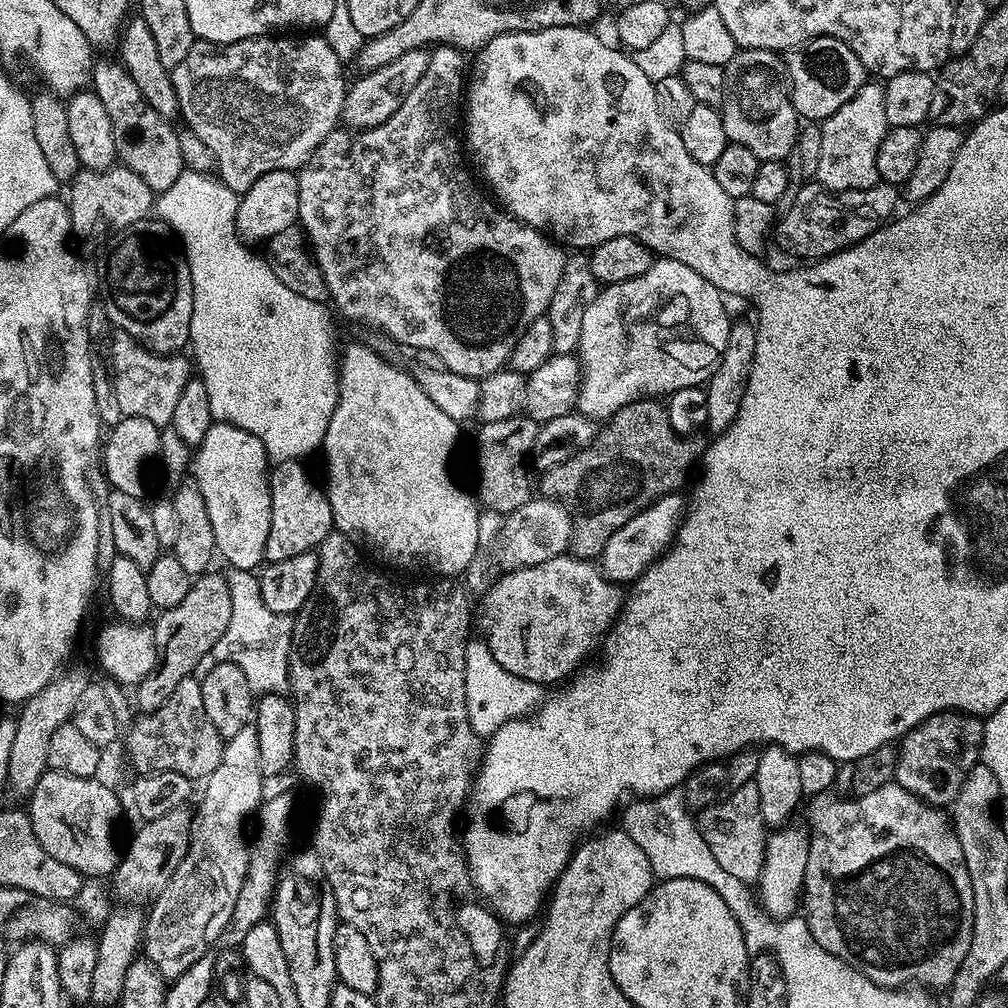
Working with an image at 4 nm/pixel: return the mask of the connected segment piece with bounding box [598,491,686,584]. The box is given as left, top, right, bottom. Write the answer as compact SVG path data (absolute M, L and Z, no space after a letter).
M679 491L671 492L668 496L658 498L650 506L646 506L626 526L614 530L606 542L606 546L600 551L598 567L610 580L624 584L634 582L645 572L652 563L660 559L672 541L675 540L680 530L680 521L684 518L686 511L686 500L680 497Z

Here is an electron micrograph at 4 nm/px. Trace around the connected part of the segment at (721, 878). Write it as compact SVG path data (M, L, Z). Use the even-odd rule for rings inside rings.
M679 789L657 793L653 797L637 799L630 805L624 814L623 831L630 834L634 842L642 847L642 852L650 860L652 873L657 879L674 877L694 878L695 881L706 883L714 889L729 907L739 929L742 930L743 941L749 955L771 954L774 957L780 955L780 947L772 944L775 935L780 932L780 921L773 919L763 907L761 907L753 889L742 882L734 874L727 873L717 861L714 854L707 846L704 836L692 832L692 826L688 824L691 815L687 807L685 795Z

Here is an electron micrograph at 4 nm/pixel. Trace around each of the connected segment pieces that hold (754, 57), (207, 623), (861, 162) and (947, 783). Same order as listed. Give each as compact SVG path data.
M745 48L737 51L733 59L726 65L726 71L729 78L728 99L724 101L722 115L729 141L754 150L754 154L762 162L765 160L787 161L788 155L793 155L796 147L798 117L792 105L792 93L788 91L785 61L770 50Z
M209 570L197 577L184 596L184 600L172 608L163 609L156 624L153 623L156 652L159 656L156 667L135 687L135 705L143 713L153 712L165 704L182 678L193 675L194 669L211 653L217 640L224 634L232 614L232 600L226 577L216 570Z
M866 82L858 90L858 94L854 94L854 98L846 102L846 106L838 106L838 110L834 110L834 114L827 116L820 124L822 150L818 157L815 183L829 188L831 192L866 190L881 183L878 174L878 148L882 146L888 130L884 84Z
M949 710L927 716L921 724L908 729L899 741L895 783L933 808L947 809L955 802L969 771L975 769L981 759L984 726L981 717L968 712Z

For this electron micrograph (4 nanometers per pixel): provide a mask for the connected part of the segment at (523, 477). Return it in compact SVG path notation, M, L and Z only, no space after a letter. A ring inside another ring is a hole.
M517 414L515 416L507 416L501 420L495 420L494 422L483 422L479 427L480 429L476 432L476 468L480 471L480 496L478 492L479 503L483 505L485 509L495 510L501 514L507 514L514 510L518 510L518 506L525 504L525 502L527 502L528 499L531 499L534 494L534 492L532 492L532 480L528 477L528 468L524 465L524 455L527 457L529 453L531 453L534 442L536 441L537 421L533 420L532 417L527 414Z

